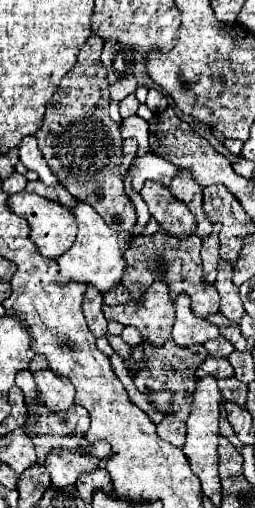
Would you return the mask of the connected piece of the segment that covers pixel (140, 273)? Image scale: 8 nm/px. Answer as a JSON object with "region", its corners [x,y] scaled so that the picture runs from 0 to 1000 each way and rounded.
{"region":[[[635,455],[604,459],[604,463],[549,463],[549,467],[518,467],[518,478],[494,494],[494,537],[478,545],[478,561],[510,573],[518,589],[557,589],[565,573],[596,561],[604,553],[604,533],[612,533],[612,514],[635,506],[635,514],[651,518],[643,530],[643,545],[659,545],[659,565],[667,565],[667,581],[675,589],[690,589],[706,577],[729,577],[753,589],[753,612],[776,624],[816,624],[831,616],[855,612],[863,600],[863,585],[847,577],[847,565],[800,553],[792,541],[792,514],[784,514],[784,467],[769,463],[737,463],[729,470],[690,470],[675,463],[651,463]]]}

